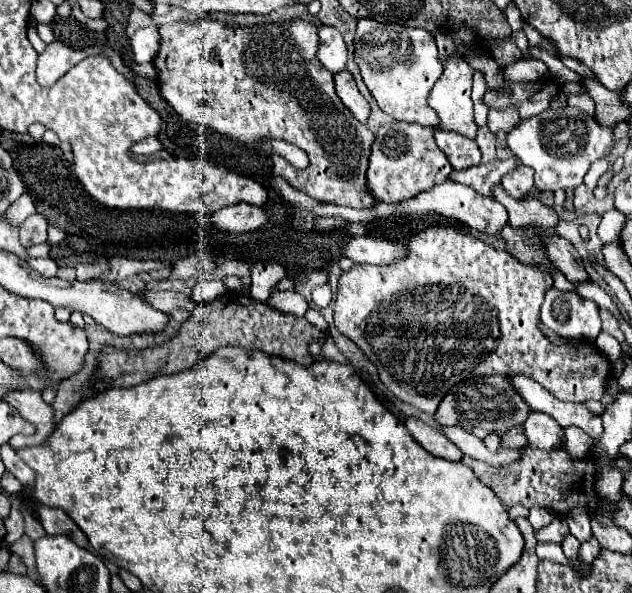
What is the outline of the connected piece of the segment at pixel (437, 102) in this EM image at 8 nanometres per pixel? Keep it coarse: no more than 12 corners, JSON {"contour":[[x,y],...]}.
{"contour":[[452,55],[428,95],[436,129],[474,139],[474,71]]}

